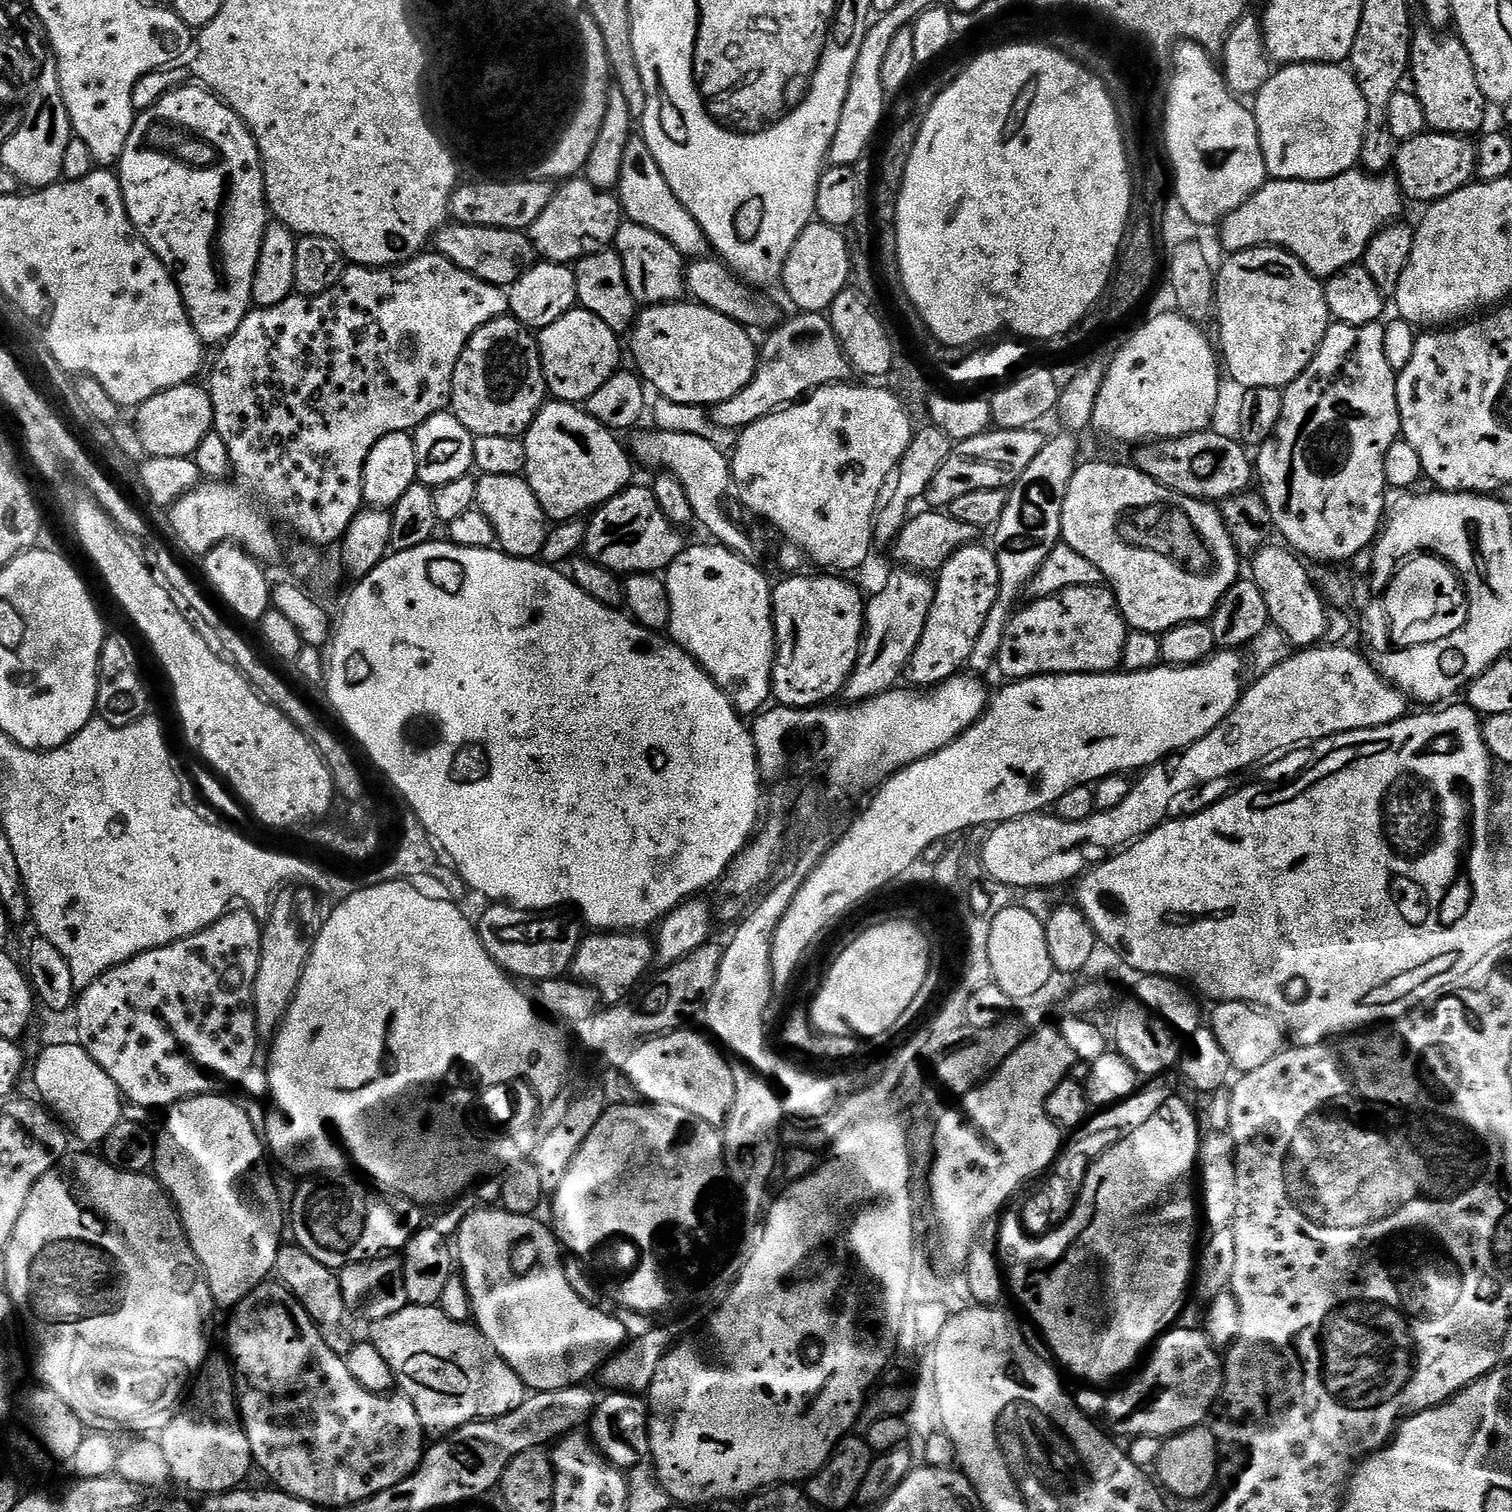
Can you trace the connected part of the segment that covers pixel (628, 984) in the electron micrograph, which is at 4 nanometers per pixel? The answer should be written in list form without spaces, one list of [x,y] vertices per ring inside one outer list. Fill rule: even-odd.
[[[600,930],[581,939],[572,960],[571,975],[581,984],[589,984],[605,1005],[619,1005],[624,992],[628,992],[654,962],[654,944],[640,930]]]

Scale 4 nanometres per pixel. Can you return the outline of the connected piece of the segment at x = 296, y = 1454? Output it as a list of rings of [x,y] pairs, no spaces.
[[[279,1282],[260,1284],[239,1306],[231,1309],[230,1316],[232,1321],[228,1324],[226,1352],[236,1373],[240,1421],[244,1423],[248,1435],[255,1467],[263,1471],[275,1487],[294,1498],[302,1498],[311,1504],[321,1504],[325,1510],[332,1510],[332,1508],[343,1510],[346,1506],[370,1499],[382,1490],[390,1490],[390,1486],[398,1486],[398,1482],[402,1482],[418,1467],[426,1451],[426,1443],[424,1444],[426,1433],[418,1418],[418,1410],[414,1410],[408,1397],[403,1394],[381,1394],[366,1390],[366,1386],[362,1386],[362,1382],[358,1382],[358,1378],[350,1374],[347,1359],[334,1354],[334,1350],[330,1350],[330,1346],[322,1342],[322,1334],[317,1324],[312,1321],[310,1314],[306,1314],[306,1310],[302,1310],[302,1306],[287,1292],[283,1284]]]

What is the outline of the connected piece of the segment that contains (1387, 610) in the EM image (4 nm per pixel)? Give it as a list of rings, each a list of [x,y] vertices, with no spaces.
[[[1421,546],[1416,552],[1406,552],[1392,564],[1392,576],[1384,587],[1384,616],[1390,618],[1392,647],[1409,651],[1427,643],[1440,643],[1450,634],[1466,626],[1470,618],[1471,601],[1463,571],[1441,552]]]

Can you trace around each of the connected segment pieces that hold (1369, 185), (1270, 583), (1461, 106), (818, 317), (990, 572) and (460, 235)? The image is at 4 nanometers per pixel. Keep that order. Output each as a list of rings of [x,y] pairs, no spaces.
[[[1360,170],[1343,172],[1332,180],[1273,180],[1253,194],[1240,208],[1230,213],[1219,225],[1220,244],[1225,253],[1244,252],[1248,248],[1283,248],[1296,256],[1302,266],[1317,278],[1338,274],[1344,268],[1359,265],[1364,258],[1368,244],[1380,229],[1399,221],[1404,212],[1406,197],[1400,191],[1400,184],[1392,174],[1365,174]]]
[[[1275,543],[1265,544],[1251,557],[1250,579],[1262,590],[1262,598],[1266,598],[1269,621],[1285,635],[1289,645],[1300,650],[1319,645],[1325,639],[1330,619],[1329,613],[1324,613],[1325,597],[1317,581],[1312,581],[1309,565],[1297,553]]]
[[[1427,26],[1417,27],[1412,37],[1410,84],[1411,80],[1411,87],[1425,112],[1425,122],[1431,131],[1465,138],[1475,137],[1489,109],[1474,74],[1474,62],[1459,35],[1433,32]]]
[[[800,312],[793,320],[785,319],[758,352],[754,378],[734,398],[711,409],[712,420],[720,428],[743,430],[787,405],[797,403],[817,388],[849,379],[850,365],[840,351],[840,343],[827,315]]]
[[[980,542],[959,548],[941,566],[934,583],[934,602],[930,606],[922,638],[918,638],[918,646],[914,646],[906,669],[907,683],[912,686],[938,685],[957,675],[967,665],[978,642],[978,634],[982,634],[982,626],[986,626],[986,618],[1000,596],[1000,571],[995,551],[991,547],[983,548]]]
[[[449,223],[434,237],[434,248],[454,266],[474,274],[491,284],[510,286],[534,263],[532,241],[524,232],[505,228],[491,228],[477,224]]]

